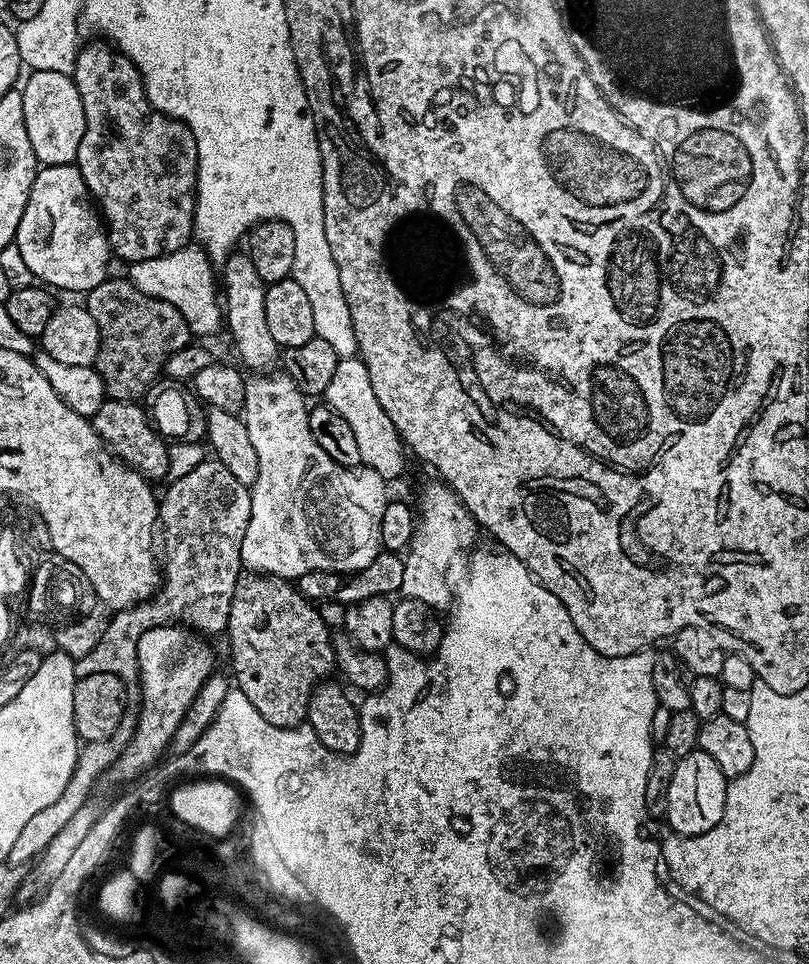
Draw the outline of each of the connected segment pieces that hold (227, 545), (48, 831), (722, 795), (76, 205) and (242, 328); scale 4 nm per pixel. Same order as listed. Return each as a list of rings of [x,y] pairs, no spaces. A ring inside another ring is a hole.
[[[209,458],[209,460],[204,460],[201,464],[196,464],[193,466],[192,469],[189,470],[185,476],[180,476],[177,478],[176,481],[173,482],[172,485],[169,486],[168,489],[165,490],[164,496],[162,492],[162,499],[159,501],[158,504],[158,524],[159,527],[162,529],[164,527],[164,552],[162,548],[162,583],[159,588],[156,589],[156,595],[152,597],[151,600],[143,600],[140,604],[134,604],[131,608],[123,608],[121,612],[115,613],[111,618],[112,621],[109,619],[104,626],[104,633],[102,634],[102,638],[98,638],[98,646],[94,646],[94,650],[90,650],[90,654],[86,654],[80,660],[76,661],[76,674],[77,677],[81,676],[89,676],[90,674],[98,674],[99,672],[105,672],[106,674],[114,674],[119,680],[124,681],[125,685],[132,686],[137,683],[138,680],[138,673],[140,667],[138,666],[138,642],[142,638],[142,634],[146,634],[146,630],[150,630],[151,628],[163,628],[166,624],[171,624],[173,622],[179,622],[181,625],[184,626],[191,626],[197,633],[200,634],[208,634],[204,632],[220,632],[223,633],[225,629],[228,627],[228,619],[230,618],[230,598],[234,598],[234,586],[238,582],[238,578],[242,575],[242,565],[240,562],[240,555],[242,554],[242,538],[246,538],[246,526],[250,522],[250,502],[252,501],[252,494],[249,488],[249,485],[243,484],[242,482],[238,482],[238,478],[234,478],[234,474],[230,474],[230,470],[226,470],[226,466],[222,466],[219,460],[215,458]]]
[[[116,738],[89,740],[81,747],[74,766],[74,774],[70,778],[70,782],[66,782],[66,790],[62,790],[62,794],[55,802],[38,810],[38,814],[34,814],[34,818],[30,818],[30,822],[26,822],[26,826],[22,826],[22,834],[18,834],[18,838],[14,841],[7,863],[28,866],[44,853],[46,846],[50,846],[50,841],[61,832],[62,826],[66,826],[66,822],[70,822],[70,818],[74,818],[74,813],[82,810],[82,806],[88,803],[93,795],[92,787],[95,786],[96,779],[103,772],[105,775],[111,769],[113,762],[120,756],[122,744],[121,741],[118,741],[119,739]]]
[[[697,750],[679,757],[674,766],[674,778],[670,778],[667,827],[679,836],[701,836],[714,830],[714,826],[722,822],[727,789],[728,779],[722,774],[722,770],[718,770],[710,754]]]
[[[75,163],[68,165],[46,165],[37,171],[34,182],[30,186],[30,198],[26,202],[26,210],[22,210],[22,222],[18,222],[18,230],[16,231],[14,243],[16,251],[22,254],[22,262],[24,263],[24,266],[30,269],[33,277],[35,277],[41,285],[47,286],[49,289],[57,290],[56,288],[65,288],[68,292],[87,294],[91,288],[98,286],[103,280],[109,279],[110,272],[108,272],[108,256],[110,260],[110,245],[108,242],[108,233],[105,225],[102,223],[101,217],[98,215],[97,209],[94,207],[93,197],[88,191],[88,187],[82,178],[80,169],[76,167]]]
[[[236,250],[223,261],[222,272],[222,320],[226,325],[226,332],[232,335],[232,344],[240,355],[239,363],[245,369],[260,374],[271,369],[278,360],[278,345],[270,334],[266,322],[266,287],[262,278],[258,278],[258,270],[252,259],[243,251]],[[272,364],[272,365],[271,365]],[[248,367],[248,368],[247,368]]]

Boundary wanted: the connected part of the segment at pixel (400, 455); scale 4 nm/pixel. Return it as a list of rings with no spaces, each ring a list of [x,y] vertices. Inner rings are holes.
[[[342,358],[338,362],[338,370],[334,370],[334,378],[330,386],[326,386],[323,394],[327,407],[338,410],[342,419],[352,429],[358,441],[360,464],[377,472],[385,482],[393,482],[404,472],[404,456],[406,445],[400,438],[400,431],[390,422],[390,414],[382,410],[382,402],[374,395],[374,386],[370,383],[370,374],[364,361],[359,358]]]

